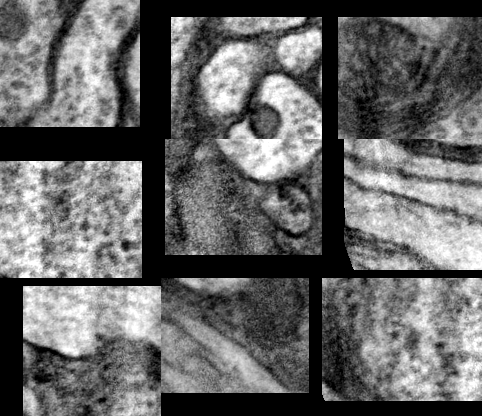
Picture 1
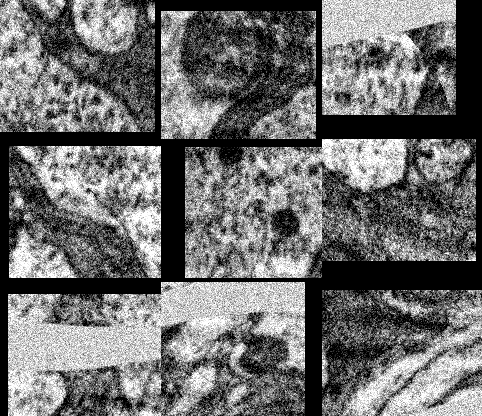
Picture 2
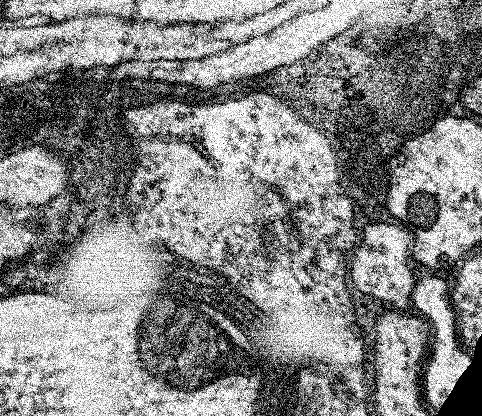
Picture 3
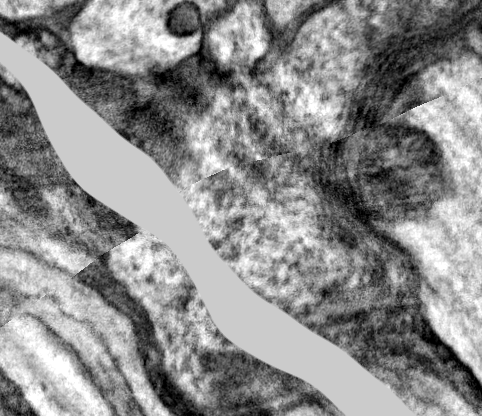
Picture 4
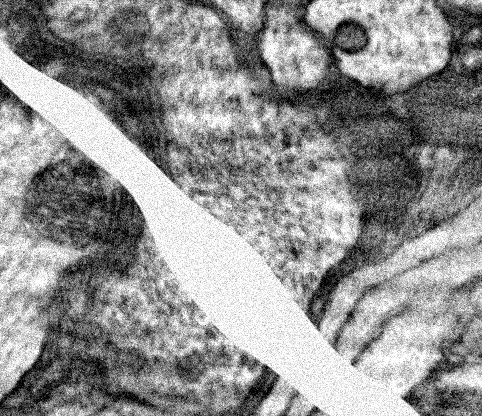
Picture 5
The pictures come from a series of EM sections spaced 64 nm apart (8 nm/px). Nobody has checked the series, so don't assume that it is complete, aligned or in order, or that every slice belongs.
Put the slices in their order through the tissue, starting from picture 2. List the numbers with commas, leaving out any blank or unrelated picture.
2, 1, 5, 4, 3

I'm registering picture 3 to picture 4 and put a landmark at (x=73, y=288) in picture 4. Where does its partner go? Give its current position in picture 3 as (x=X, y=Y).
(x=266, y=58)

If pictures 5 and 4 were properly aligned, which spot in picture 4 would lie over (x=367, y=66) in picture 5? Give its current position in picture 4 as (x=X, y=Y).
(x=170, y=50)

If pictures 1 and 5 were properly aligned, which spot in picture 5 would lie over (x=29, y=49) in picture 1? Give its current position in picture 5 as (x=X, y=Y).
(x=164, y=15)

